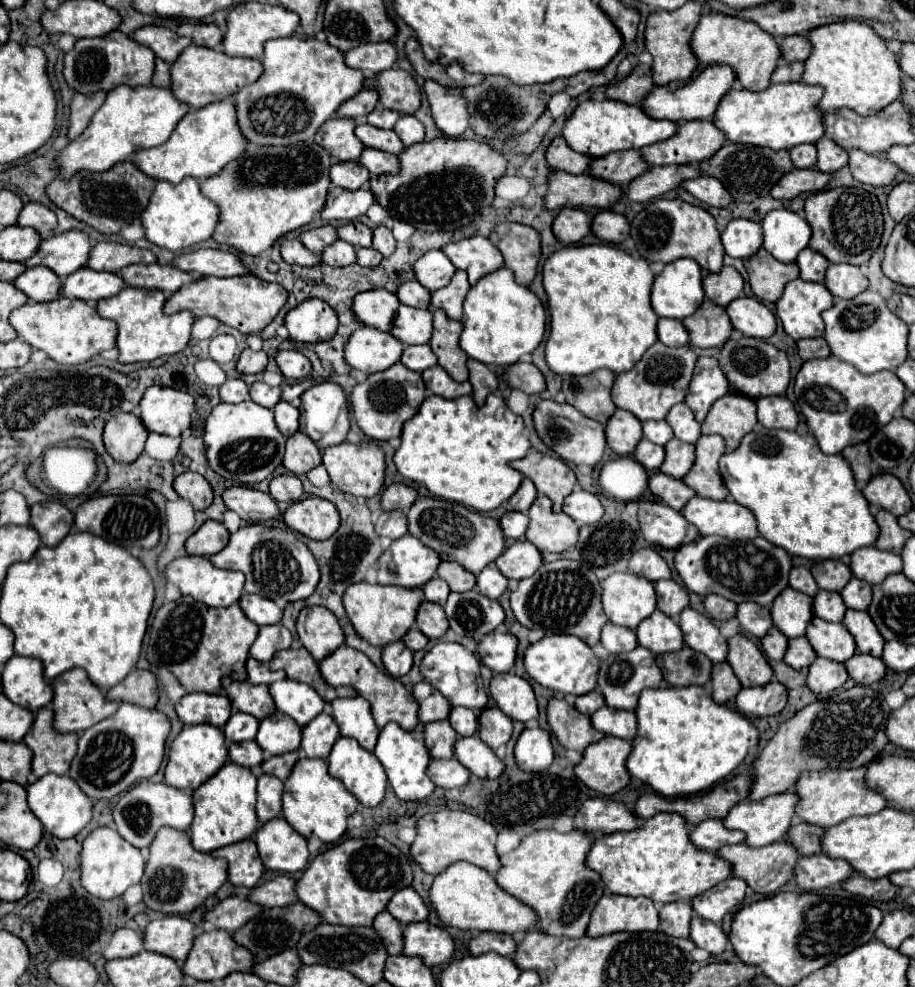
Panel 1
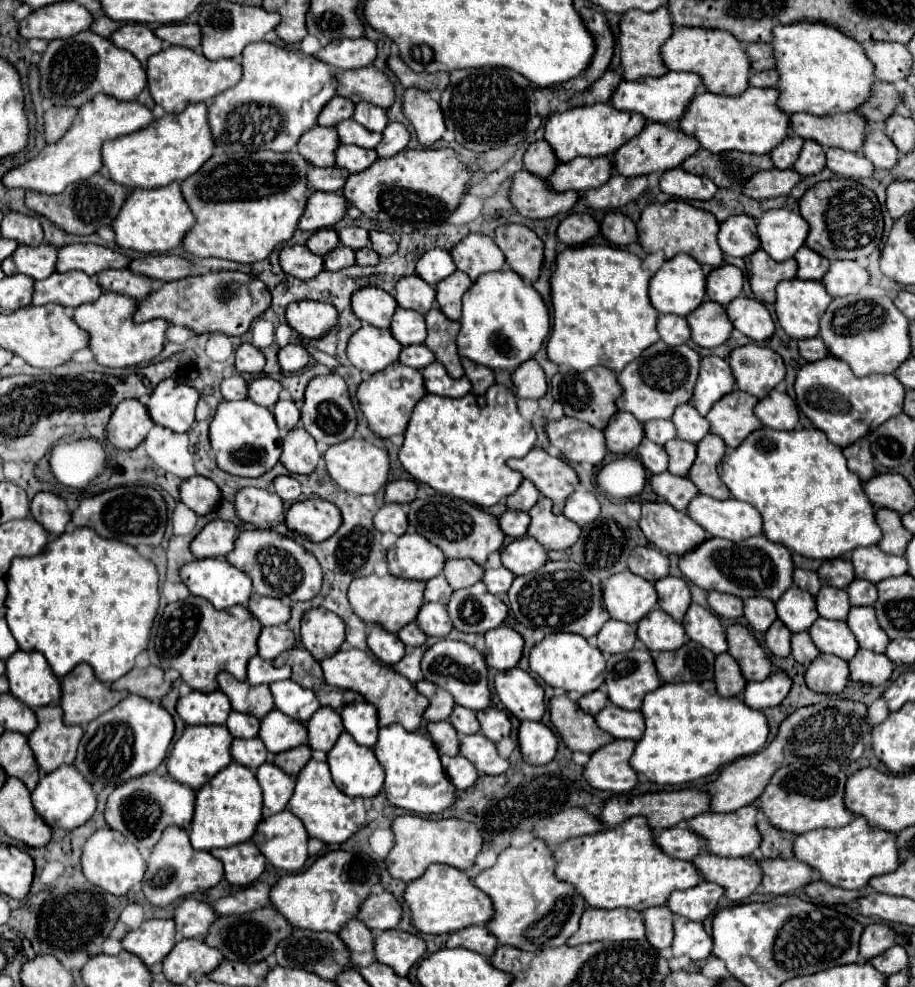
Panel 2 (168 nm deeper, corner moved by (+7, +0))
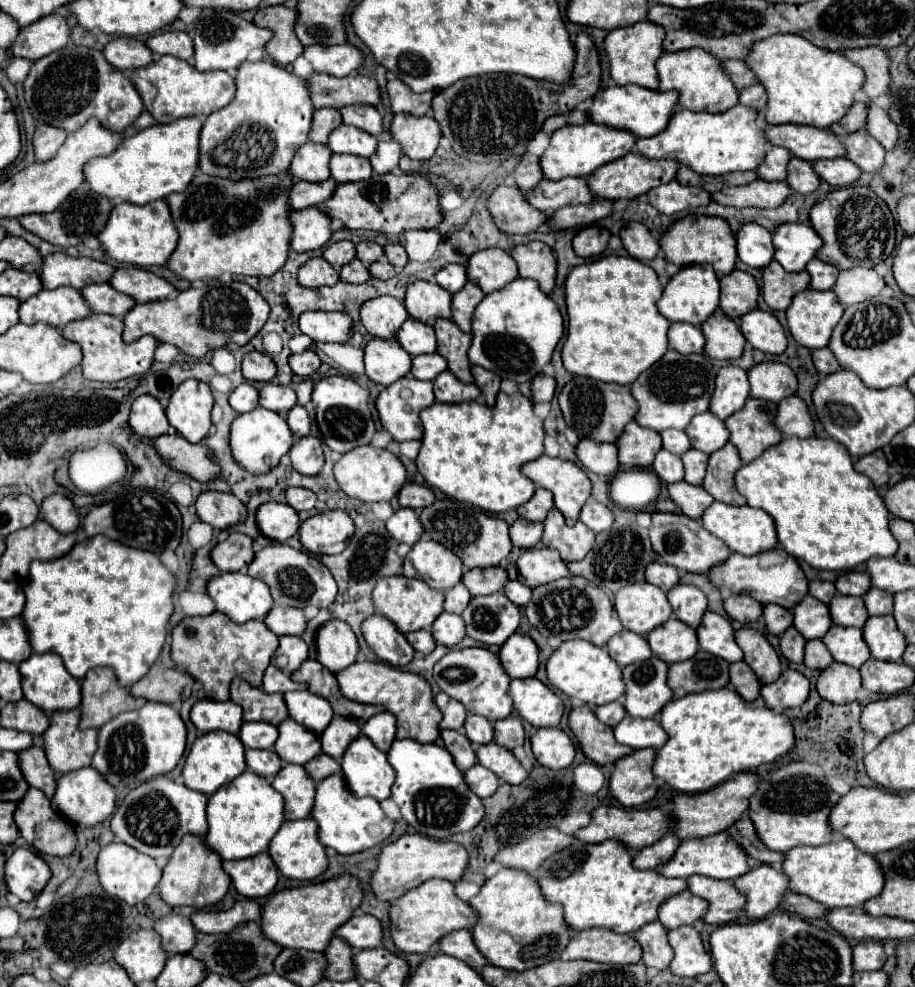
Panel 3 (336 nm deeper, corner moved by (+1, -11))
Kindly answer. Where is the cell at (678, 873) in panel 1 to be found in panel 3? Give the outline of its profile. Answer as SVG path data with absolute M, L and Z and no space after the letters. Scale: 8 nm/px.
M576 840L574 844L570 844L570 848L564 848L562 852L544 860L544 864L536 872L536 880L546 900L560 902L564 906L564 918L572 930L586 930L586 928L600 926L620 934L636 932L644 924L654 922L658 918L660 904L670 896L688 890L688 884L682 878L666 878L658 870L638 870L634 868L632 860L634 860L632 852L620 840L606 840L602 844L586 844Z

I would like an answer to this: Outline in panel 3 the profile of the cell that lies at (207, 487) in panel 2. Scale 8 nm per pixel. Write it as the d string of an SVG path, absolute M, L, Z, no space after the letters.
M214 490L202 492L194 508L202 522L218 530L236 526L238 522L246 518L246 508L234 494L224 494L224 492L214 492Z

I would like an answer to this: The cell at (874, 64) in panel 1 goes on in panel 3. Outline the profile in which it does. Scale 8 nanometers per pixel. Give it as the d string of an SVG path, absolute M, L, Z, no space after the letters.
M778 34L754 44L754 52L746 58L746 64L756 72L760 84L764 84L768 92L766 106L766 122L768 124L808 124L816 128L830 128L832 122L840 122L854 104L854 94L862 88L866 74L864 70L848 60L842 52L834 52L828 48L814 46L806 38L798 34Z

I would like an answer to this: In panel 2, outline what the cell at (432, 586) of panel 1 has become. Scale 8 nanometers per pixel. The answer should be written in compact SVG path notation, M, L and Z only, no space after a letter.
M438 575L432 581L426 581L426 593L424 593L426 601L436 601L436 603L448 605L452 593L454 593L454 589L448 585L444 575Z

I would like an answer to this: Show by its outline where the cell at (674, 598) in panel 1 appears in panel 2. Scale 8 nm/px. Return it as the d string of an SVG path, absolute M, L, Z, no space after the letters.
M668 575L660 581L656 581L656 591L658 591L660 609L664 609L676 621L682 621L682 617L686 615L686 611L692 603L692 595L690 595L686 581L680 577Z

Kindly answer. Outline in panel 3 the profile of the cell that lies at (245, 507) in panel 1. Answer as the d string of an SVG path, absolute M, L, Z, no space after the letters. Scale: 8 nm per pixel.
M266 502L256 510L256 524L266 538L274 542L284 542L298 532L300 520L296 510L288 504Z

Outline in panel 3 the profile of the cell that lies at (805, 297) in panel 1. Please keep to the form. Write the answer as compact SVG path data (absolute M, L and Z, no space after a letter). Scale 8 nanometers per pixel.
M804 290L792 298L792 304L786 310L788 330L792 338L810 350L828 346L830 334L838 324L844 306L838 304L838 298L832 290Z

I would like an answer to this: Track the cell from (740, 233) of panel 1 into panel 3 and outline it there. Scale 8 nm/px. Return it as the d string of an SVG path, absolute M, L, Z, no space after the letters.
M744 224L736 232L736 250L744 264L752 268L764 268L774 256L772 236L760 224Z

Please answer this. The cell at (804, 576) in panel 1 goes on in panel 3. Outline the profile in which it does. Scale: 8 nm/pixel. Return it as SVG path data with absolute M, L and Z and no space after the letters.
M814 580L814 582L808 584L808 588L810 588L810 594L812 594L814 598L822 600L824 604L828 604L828 602L832 600L832 596L836 594L836 588L834 588L832 582L820 582L820 580Z

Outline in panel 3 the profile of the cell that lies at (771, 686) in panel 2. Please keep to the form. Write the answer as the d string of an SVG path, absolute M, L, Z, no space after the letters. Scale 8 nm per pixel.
M786 670L774 684L766 684L760 690L760 696L764 704L776 712L782 712L786 708L802 706L808 698L808 678L796 670Z

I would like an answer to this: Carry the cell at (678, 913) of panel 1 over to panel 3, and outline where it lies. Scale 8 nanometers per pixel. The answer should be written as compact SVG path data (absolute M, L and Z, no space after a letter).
M654 920L654 922L646 924L642 930L638 930L634 934L634 938L642 946L642 952L644 952L642 962L648 968L656 968L656 970L668 968L668 964L674 956L674 950L668 944L668 930L658 920Z

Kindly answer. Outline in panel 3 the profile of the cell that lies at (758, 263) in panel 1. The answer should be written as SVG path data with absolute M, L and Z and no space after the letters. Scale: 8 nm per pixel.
M772 260L764 270L762 270L762 296L764 302L772 310L786 310L790 306L790 300L796 292L802 292L810 284L810 276L806 270L802 272L786 272L776 260Z

